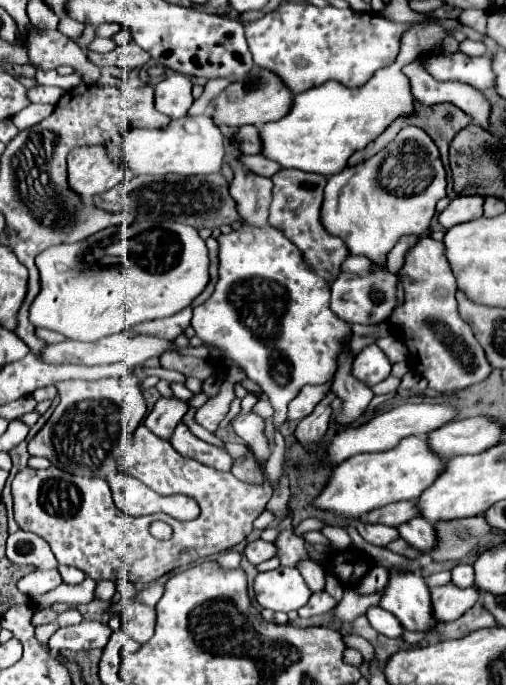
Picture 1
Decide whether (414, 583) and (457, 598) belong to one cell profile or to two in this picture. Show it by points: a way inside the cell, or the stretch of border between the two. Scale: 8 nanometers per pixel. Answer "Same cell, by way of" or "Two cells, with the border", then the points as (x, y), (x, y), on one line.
Two cells, with the border (431, 589), (431, 604), (433, 609), (433, 618), (435, 618), (439, 624)

